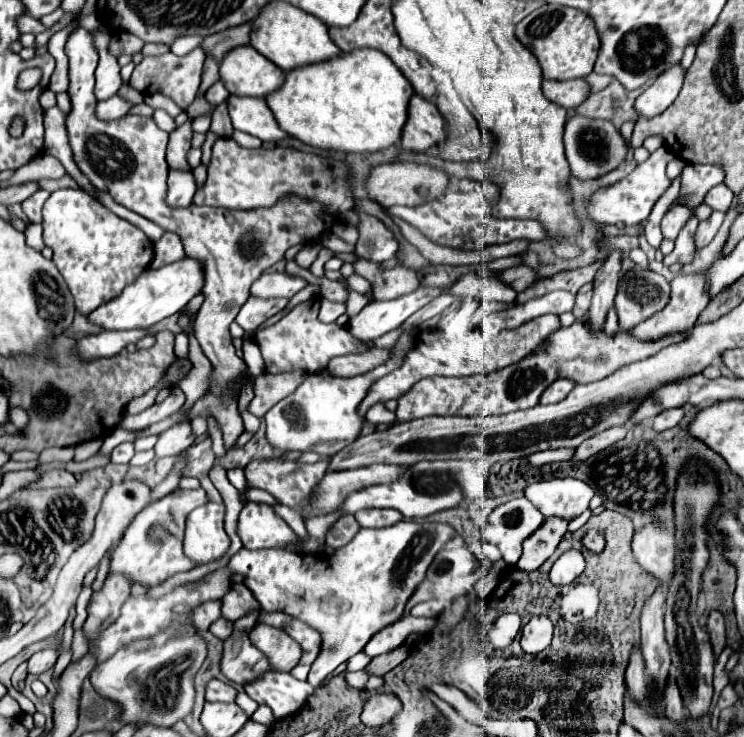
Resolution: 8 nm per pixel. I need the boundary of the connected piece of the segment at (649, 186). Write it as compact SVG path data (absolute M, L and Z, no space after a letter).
M663 145L655 153L651 153L651 157L645 163L637 165L631 175L627 175L625 179L621 179L621 181L617 181L613 185L597 189L585 201L589 217L593 221L597 221L597 223L625 223L625 225L637 225L643 219L647 219L649 213L651 213L651 207L655 205L655 201L661 197L661 193L671 183L667 179L667 175L665 175L665 165L674 157L675 153L673 154L669 151L667 145Z

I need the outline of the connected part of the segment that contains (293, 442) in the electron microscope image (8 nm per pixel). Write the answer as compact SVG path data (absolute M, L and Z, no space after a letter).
M419 327L403 333L395 345L393 357L363 373L363 375L355 375L355 377L319 377L319 375L309 375L295 393L291 393L289 397L281 399L275 407L271 407L271 411L267 411L265 415L265 423L267 423L267 439L271 441L273 447L285 449L285 451L317 451L323 457L331 457L337 451L341 451L343 447L347 447L361 431L363 427L363 419L357 415L357 405L361 403L361 399L367 395L369 387L381 379L383 375L387 375L387 371L391 371L393 367L397 367L397 363L401 363L401 359L405 357L405 353L409 351L409 347L415 343L415 339L411 335L417 335Z

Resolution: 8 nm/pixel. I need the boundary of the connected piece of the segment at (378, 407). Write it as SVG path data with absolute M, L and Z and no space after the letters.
M376 403L366 413L365 419L371 424L393 423L396 421L395 412L383 407L383 403Z

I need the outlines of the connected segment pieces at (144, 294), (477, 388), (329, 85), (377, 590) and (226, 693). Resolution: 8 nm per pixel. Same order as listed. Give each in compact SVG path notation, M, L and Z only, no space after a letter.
M185 257L177 263L171 263L161 269L145 269L135 283L127 285L121 295L97 307L89 321L105 331L127 331L127 329L147 329L173 313L179 313L203 287L201 267L193 263L193 259Z
M575 321L571 327L561 327L557 331L553 331L547 341L533 353L529 353L527 357L523 357L521 361L503 367L495 373L489 375L473 375L473 377L427 377L421 379L419 383L415 383L407 393L401 395L401 399L397 399L397 421L411 421L417 417L429 417L429 415L459 415L459 417L471 417L471 415L505 415L505 413L513 413L519 409L529 409L535 407L539 403L539 395L545 391L545 387L549 387L549 383L553 383L553 379L559 377L569 377L569 379L577 379L577 383L591 383L591 381L599 381L607 375L611 375L613 371L621 369L623 365L629 365L637 359L645 359L653 353L657 353L659 349L677 343L679 339L685 339L685 335L673 335L669 339L661 339L657 343L637 343L637 339L633 339L631 335L627 335L625 331L619 331L615 337L607 337L603 331L601 335L589 335L589 327L585 327L583 321Z
M365 49L341 53L337 63L321 63L321 67L305 67L305 71L293 71L293 75L285 75L285 87L269 95L267 103L273 107L273 115L277 115L281 129L289 131L291 137L307 145L345 153L375 153L401 143L403 125L407 123L409 113L409 99L413 93L415 91L411 83L385 53L377 49Z
M403 519L391 527L383 529L359 529L359 533L341 549L337 549L331 557L317 555L301 555L295 551L249 551L239 549L227 563L233 573L243 575L243 585L255 595L261 609L267 611L283 611L289 613L313 629L321 631L323 643L321 653L313 661L307 683L313 687L323 685L327 675L333 673L335 667L345 663L349 657L359 653L365 643L389 623L401 619L403 607L407 599L413 595L415 587L425 579L425 571L431 565L437 551L445 547L449 539L453 539L455 529L449 523L431 523L423 519Z
M219 679L209 681L207 689L205 689L205 699L207 701L227 701L229 703L229 701L235 699L235 695L237 695L237 691L231 685L227 685Z

